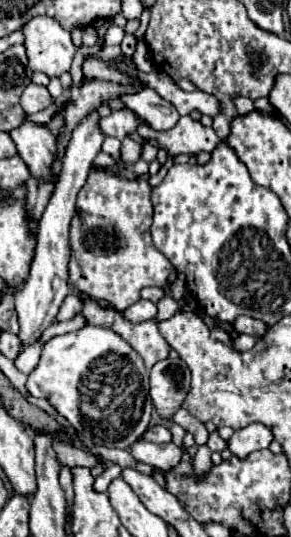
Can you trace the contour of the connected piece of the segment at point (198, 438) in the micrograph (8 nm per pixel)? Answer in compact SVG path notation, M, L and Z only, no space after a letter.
M179 409L179 411L173 415L173 421L175 421L177 425L181 425L187 433L195 435L195 443L197 443L197 445L203 445L203 443L207 441L207 437L209 437L207 429L205 429L203 423L201 423L199 419L195 419L187 409Z

